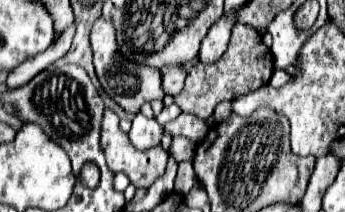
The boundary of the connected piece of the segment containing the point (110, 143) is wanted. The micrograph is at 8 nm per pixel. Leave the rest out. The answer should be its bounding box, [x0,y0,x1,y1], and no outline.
[101,110,169,188]

